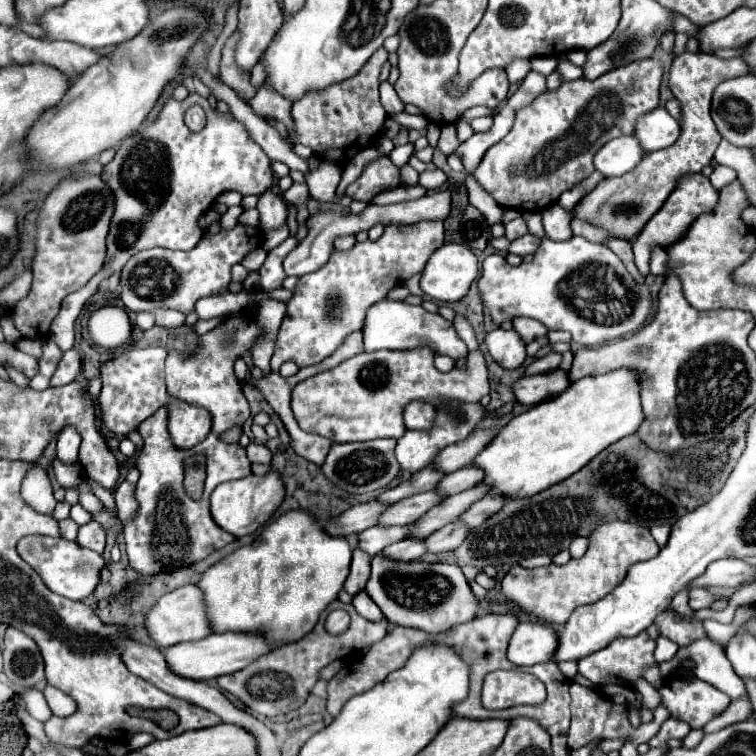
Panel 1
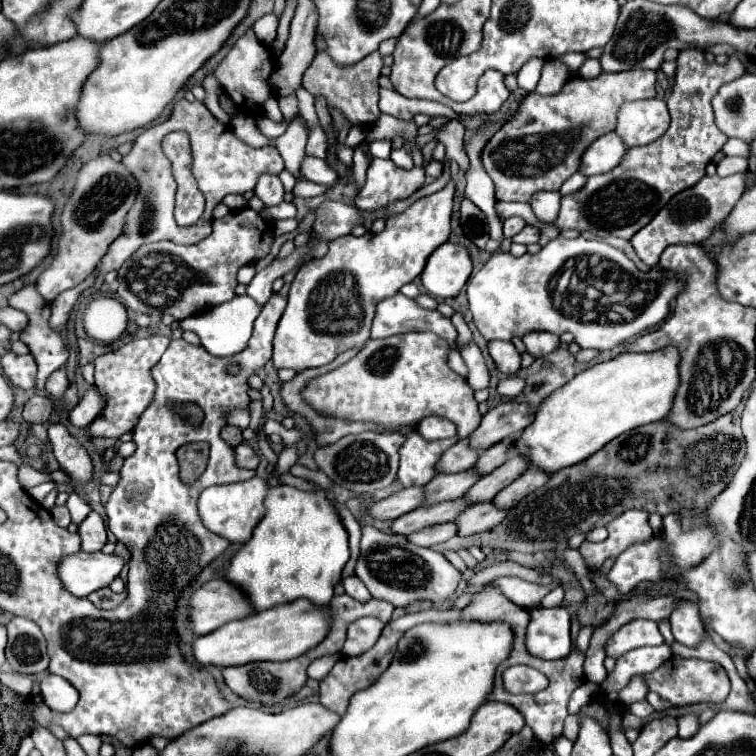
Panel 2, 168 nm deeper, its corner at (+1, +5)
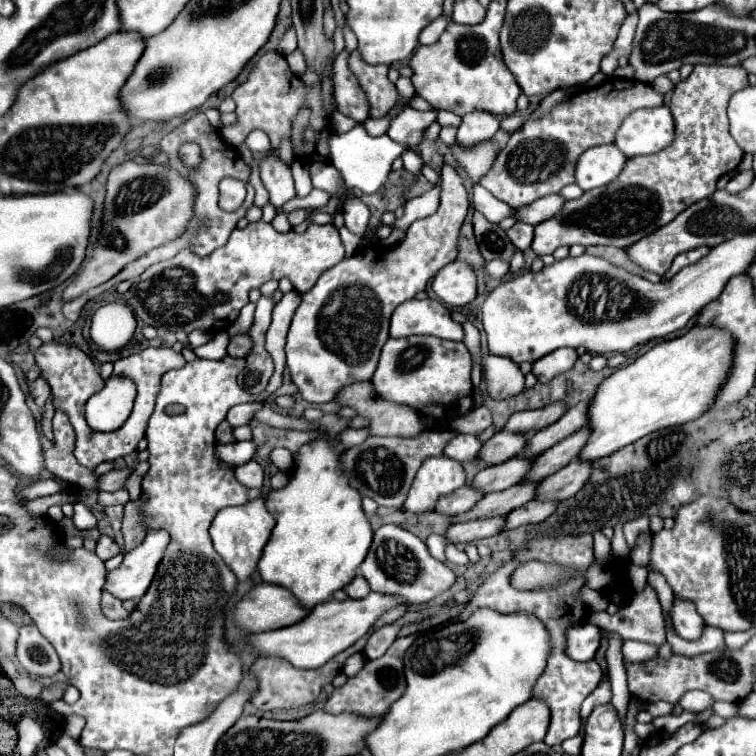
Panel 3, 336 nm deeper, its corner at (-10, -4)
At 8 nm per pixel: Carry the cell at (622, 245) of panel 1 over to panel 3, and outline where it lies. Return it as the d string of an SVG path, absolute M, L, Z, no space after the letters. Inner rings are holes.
M592 246L592 248L586 248L586 254L592 254L592 256L598 256L598 258L604 258L608 260L610 264L614 266L620 266L632 274L638 274L638 266L634 262L628 260L626 252L620 250L620 248L612 248L612 246Z

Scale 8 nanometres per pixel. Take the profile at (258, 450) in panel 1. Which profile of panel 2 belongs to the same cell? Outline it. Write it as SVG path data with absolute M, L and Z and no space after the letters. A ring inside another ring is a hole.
M237 445L235 447L235 455L237 455L237 465L245 467L245 469L257 469L259 465L259 457L257 453L249 447L249 445Z

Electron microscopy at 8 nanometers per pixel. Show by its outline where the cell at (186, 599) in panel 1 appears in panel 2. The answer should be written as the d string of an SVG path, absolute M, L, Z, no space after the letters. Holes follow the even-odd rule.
M211 579L191 593L187 623L195 635L207 635L217 627L249 617L251 613L251 605L241 597L237 587L223 579Z

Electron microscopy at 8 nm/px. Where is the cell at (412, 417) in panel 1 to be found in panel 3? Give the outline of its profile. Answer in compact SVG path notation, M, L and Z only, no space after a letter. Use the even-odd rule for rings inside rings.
M458 434L456 438L452 438L444 450L444 454L452 460L458 460L458 462L472 462L478 458L478 452L480 452L480 446L482 442L472 436L472 434Z

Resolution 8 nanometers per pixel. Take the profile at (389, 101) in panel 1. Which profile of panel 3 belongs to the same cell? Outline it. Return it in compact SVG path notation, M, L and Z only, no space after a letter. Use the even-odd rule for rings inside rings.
M406 106L390 124L390 130L388 130L388 136L406 146L406 148L416 148L420 142L422 142L422 136L424 136L424 130L436 120L436 110L432 112L420 112L420 110L414 110L410 106Z

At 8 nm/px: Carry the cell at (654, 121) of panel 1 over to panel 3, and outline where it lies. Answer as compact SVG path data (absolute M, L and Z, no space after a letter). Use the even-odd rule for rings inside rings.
M668 106L632 112L616 130L614 144L622 154L640 156L664 150L674 138L674 120Z

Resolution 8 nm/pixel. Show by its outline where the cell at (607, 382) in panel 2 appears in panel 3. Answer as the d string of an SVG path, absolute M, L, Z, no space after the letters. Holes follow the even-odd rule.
M694 326L684 336L664 340L636 362L618 368L600 384L590 402L588 426L592 434L578 454L578 460L594 462L654 430L696 420L710 410L716 394L720 394L720 386L724 386L732 372L732 358L734 338L728 330L720 330L718 326Z

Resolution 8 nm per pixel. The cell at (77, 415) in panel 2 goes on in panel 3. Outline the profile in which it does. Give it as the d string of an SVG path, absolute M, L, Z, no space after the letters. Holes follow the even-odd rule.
M110 376L104 388L86 402L86 422L96 432L112 432L120 428L134 406L136 384L122 376Z

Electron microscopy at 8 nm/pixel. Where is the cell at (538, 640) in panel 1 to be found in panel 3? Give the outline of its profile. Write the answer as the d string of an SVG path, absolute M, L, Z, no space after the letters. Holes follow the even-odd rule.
M582 622L568 630L566 652L574 660L594 660L594 654L600 648L600 638L602 638L602 630L596 624Z

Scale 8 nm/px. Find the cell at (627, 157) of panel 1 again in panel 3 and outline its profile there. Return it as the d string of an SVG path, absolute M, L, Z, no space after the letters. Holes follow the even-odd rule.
M596 146L586 150L576 162L576 184L582 190L592 190L610 184L624 168L626 156L614 146Z

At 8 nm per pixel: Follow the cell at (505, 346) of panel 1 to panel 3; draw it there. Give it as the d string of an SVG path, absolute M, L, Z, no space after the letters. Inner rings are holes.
M488 356L484 362L484 380L492 400L506 400L524 390L524 374L510 358Z

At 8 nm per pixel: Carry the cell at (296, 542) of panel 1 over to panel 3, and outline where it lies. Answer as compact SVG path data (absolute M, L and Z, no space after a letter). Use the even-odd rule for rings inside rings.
M338 434L328 438L316 438L310 444L300 446L294 456L294 468L284 488L272 490L266 498L266 508L276 512L276 526L258 562L258 572L264 582L280 584L296 596L304 608L312 608L326 602L336 590L342 590L354 576L358 566L364 562L372 544L372 528L362 510L362 496L358 490L348 486L348 478L340 474L340 454L344 454Z

